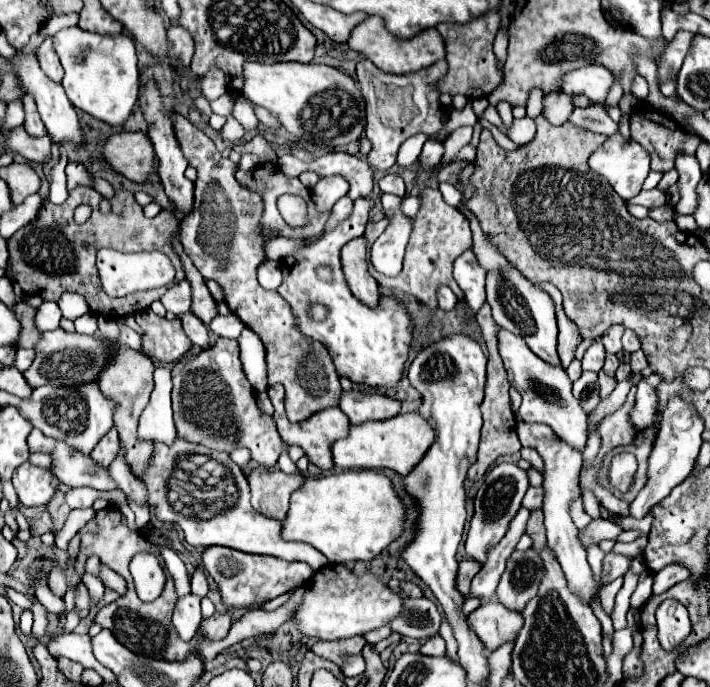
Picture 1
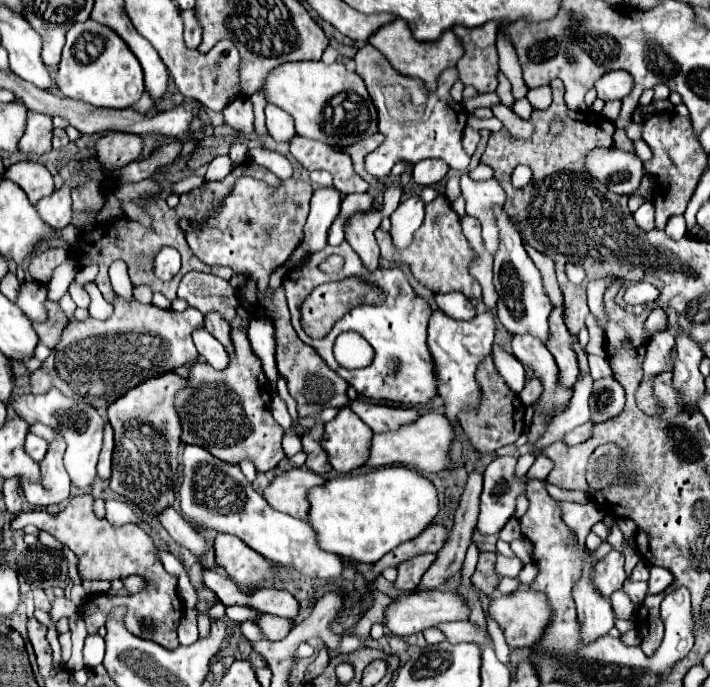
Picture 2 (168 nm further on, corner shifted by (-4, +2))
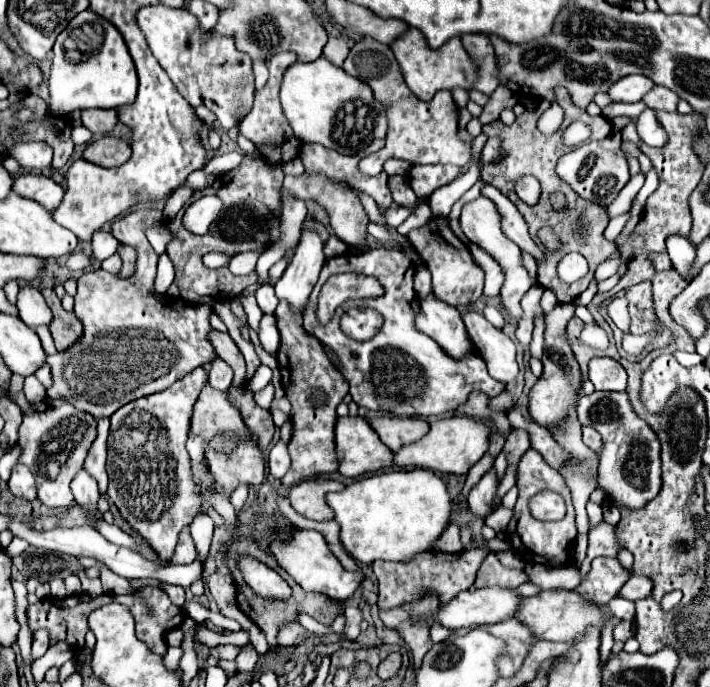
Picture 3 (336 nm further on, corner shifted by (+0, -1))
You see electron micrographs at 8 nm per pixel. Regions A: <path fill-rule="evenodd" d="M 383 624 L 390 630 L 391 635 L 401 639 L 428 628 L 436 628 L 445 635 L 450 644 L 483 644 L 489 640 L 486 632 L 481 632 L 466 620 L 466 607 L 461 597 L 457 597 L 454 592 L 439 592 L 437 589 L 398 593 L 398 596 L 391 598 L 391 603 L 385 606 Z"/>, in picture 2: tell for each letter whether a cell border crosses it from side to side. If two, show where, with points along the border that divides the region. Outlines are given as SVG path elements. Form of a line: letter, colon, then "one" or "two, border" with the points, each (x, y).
A: two, border (465, 620), (437, 622), (433, 627)

